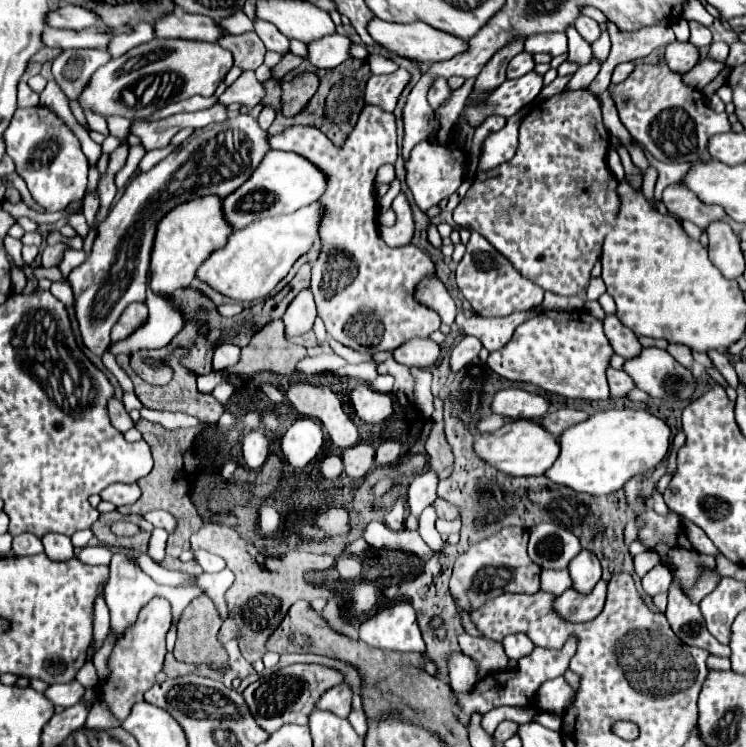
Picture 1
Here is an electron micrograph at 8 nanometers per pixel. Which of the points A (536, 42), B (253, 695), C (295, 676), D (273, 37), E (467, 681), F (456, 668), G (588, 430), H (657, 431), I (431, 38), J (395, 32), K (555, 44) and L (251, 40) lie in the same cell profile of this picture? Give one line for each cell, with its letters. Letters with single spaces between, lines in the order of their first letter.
A K
B C
D
E F
G H
I J
L

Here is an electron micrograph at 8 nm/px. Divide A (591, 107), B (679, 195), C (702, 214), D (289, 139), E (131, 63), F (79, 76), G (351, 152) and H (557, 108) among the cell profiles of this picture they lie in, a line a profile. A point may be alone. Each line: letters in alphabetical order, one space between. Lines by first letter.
A H
B C
D G
E
F

